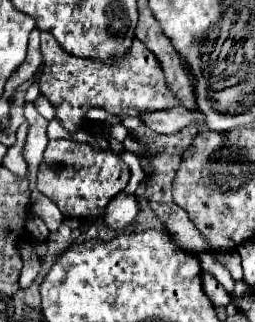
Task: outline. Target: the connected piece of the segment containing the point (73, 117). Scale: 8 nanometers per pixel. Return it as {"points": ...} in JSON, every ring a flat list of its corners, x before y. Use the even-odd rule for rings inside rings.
{"points":[[42,33,42,75,40,75,40,91,42,95,52,101,58,121,72,133,80,129,82,117,90,107,100,107,106,113,112,115,142,115,146,111,134,111,134,109,120,109,120,95,140,95,140,93,156,93,156,95,172,95,164,83,162,69,158,65,158,59,142,45,142,41,134,39,134,45,126,57,120,57,116,63,102,65,100,61,80,59,70,53,66,53,58,41,50,33],[92,101,92,103,90,103]]}

